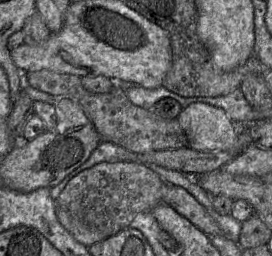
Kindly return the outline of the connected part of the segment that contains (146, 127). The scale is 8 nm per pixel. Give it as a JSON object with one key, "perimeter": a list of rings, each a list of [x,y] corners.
{"perimeter":[[[50,70],[25,74],[26,81],[32,87],[54,97],[68,97],[75,100],[93,123],[101,139],[111,141],[136,154],[188,146],[187,137],[176,118],[161,118],[147,109],[137,107],[118,86],[114,86],[107,93],[93,93],[82,86],[81,77],[77,75]]]}

